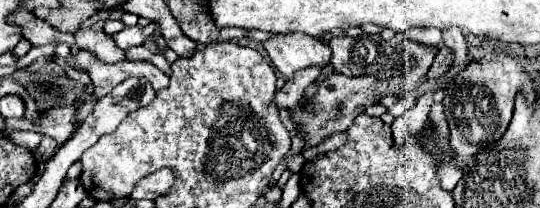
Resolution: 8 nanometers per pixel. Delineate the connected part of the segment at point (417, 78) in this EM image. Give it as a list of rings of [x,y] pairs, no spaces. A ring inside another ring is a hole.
[[[404,40],[400,46],[396,46],[396,56],[390,58],[390,62],[384,66],[382,72],[372,76],[344,76],[344,74],[332,74],[326,78],[316,94],[312,96],[308,106],[298,106],[292,114],[294,122],[304,130],[306,134],[306,146],[318,146],[324,138],[328,138],[334,132],[348,130],[348,126],[354,122],[358,114],[362,114],[368,106],[376,104],[382,96],[402,94],[416,90],[424,80],[426,72],[432,66],[432,60],[436,58],[436,48],[426,48],[422,44],[416,44],[414,40]]]

